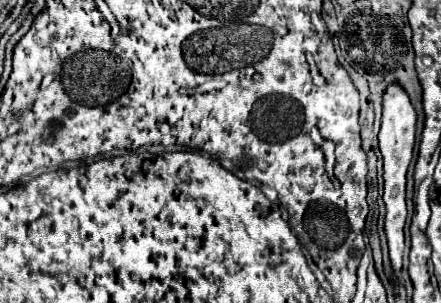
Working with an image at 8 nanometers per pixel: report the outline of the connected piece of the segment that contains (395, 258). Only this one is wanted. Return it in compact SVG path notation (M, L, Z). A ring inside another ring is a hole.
M392 81L384 89L382 97L382 127L378 133L380 141L380 153L384 159L384 205L386 205L386 237L390 247L390 263L394 269L394 275L400 275L402 271L402 257L404 257L404 225L406 225L406 173L408 165L412 161L414 141L416 141L416 111L410 103L410 97L406 89Z

